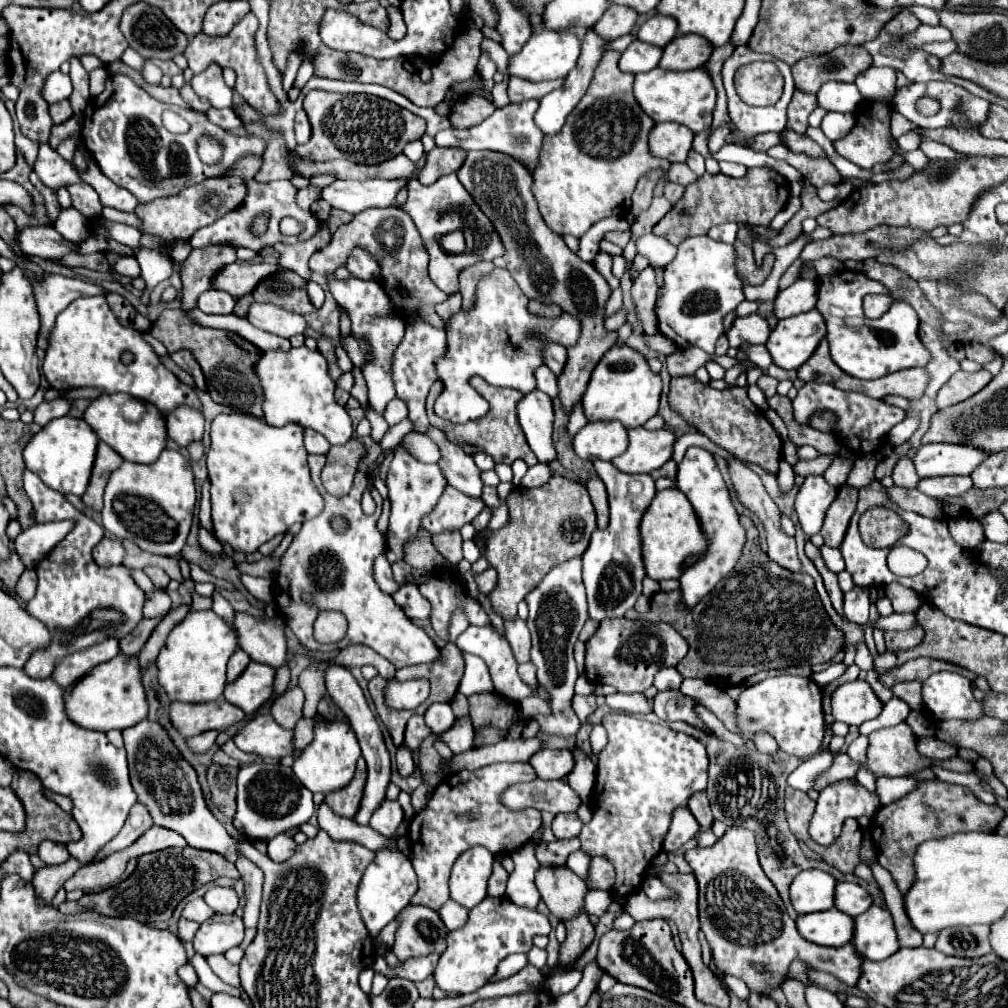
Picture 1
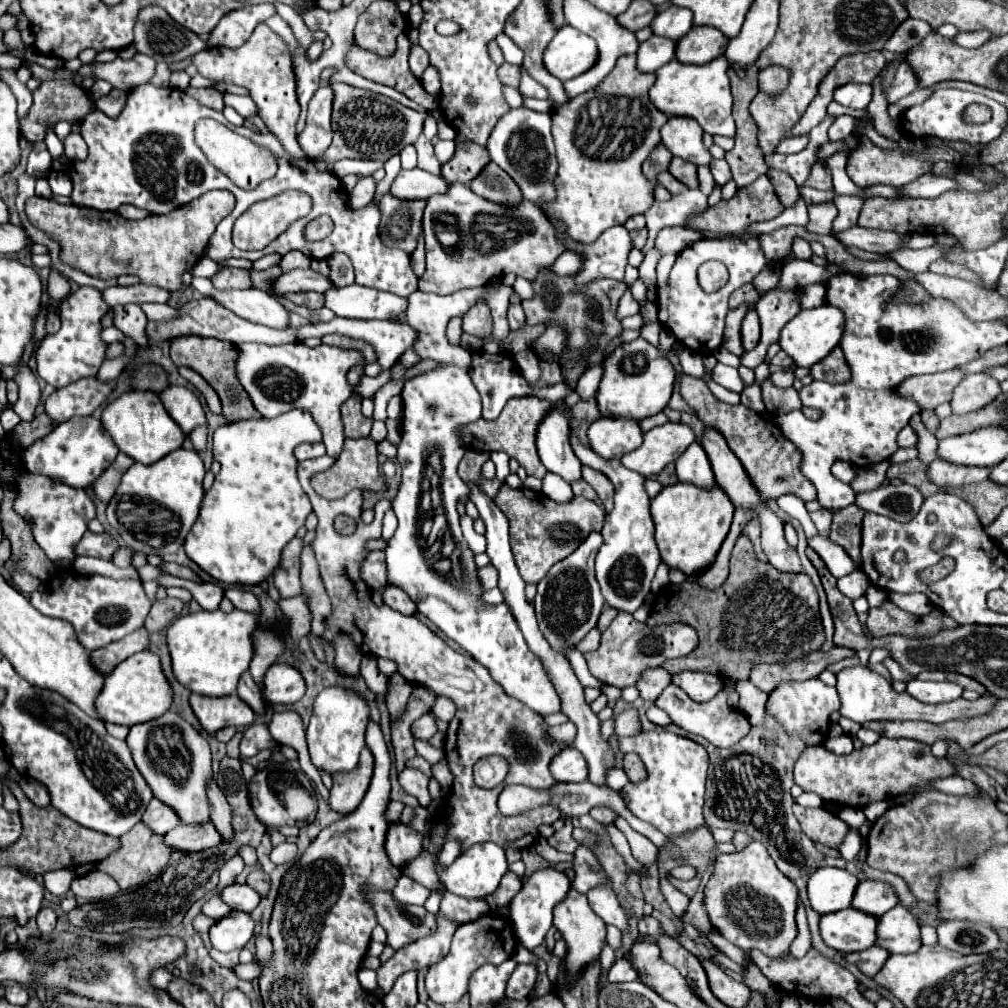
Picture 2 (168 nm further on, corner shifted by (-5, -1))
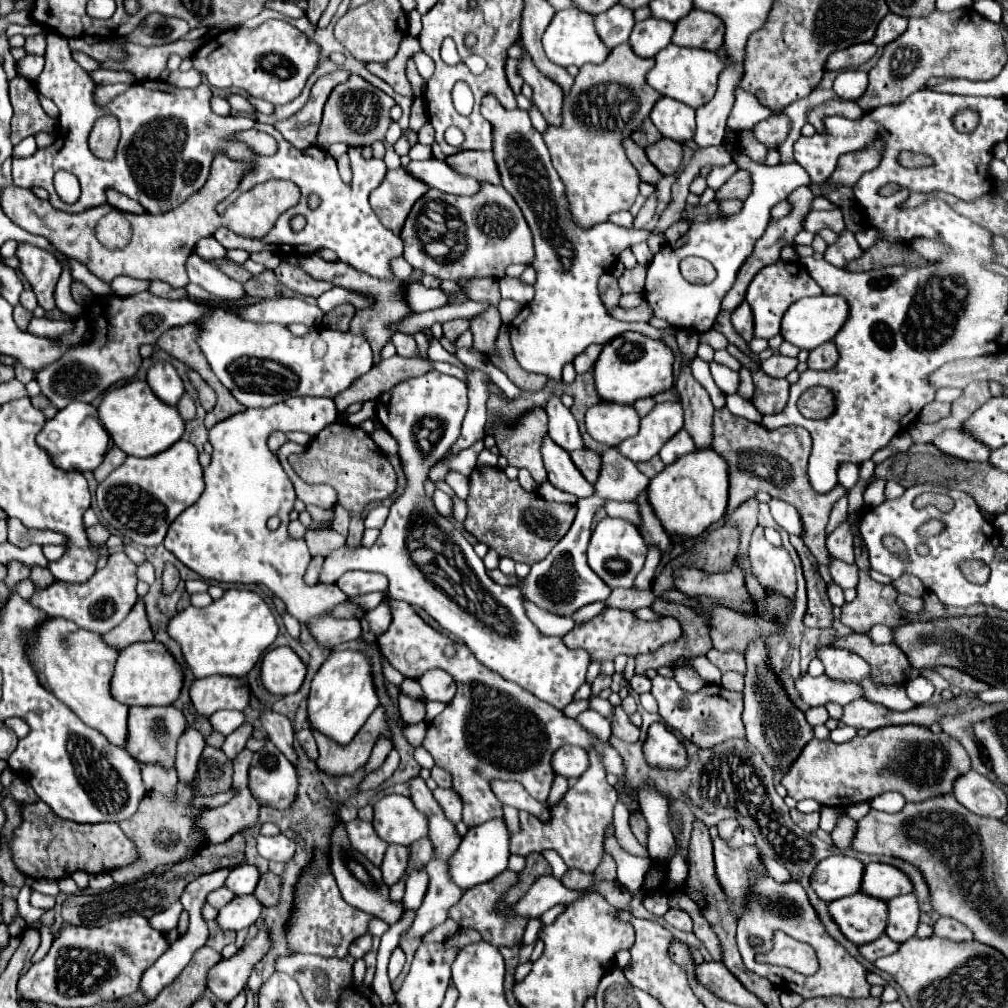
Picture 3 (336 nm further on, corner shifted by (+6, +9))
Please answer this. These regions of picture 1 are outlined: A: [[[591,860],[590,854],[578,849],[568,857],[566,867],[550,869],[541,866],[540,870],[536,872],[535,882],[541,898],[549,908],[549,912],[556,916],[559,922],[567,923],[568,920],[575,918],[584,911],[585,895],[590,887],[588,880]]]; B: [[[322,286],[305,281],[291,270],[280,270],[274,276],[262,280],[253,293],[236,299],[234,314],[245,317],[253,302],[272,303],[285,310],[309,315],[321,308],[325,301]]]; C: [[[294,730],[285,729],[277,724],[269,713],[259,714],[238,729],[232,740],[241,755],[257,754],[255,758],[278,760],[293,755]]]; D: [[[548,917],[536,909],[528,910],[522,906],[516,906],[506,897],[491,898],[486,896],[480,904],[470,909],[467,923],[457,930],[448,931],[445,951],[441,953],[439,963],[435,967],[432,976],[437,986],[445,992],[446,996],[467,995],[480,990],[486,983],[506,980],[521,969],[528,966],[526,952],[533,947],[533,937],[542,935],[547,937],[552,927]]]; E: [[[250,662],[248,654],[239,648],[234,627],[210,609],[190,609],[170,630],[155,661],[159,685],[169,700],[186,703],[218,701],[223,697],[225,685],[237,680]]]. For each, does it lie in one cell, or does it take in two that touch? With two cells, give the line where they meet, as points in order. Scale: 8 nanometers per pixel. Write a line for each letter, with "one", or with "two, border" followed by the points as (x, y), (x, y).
A: two, border (566, 867), (568, 866), (587, 883)
B: two, border (308, 282), (306, 284), (308, 298), (315, 309)
C: one
D: two, border (525, 954), (517, 952), (505, 957), (496, 966), (495, 972), (488, 979), (488, 982)
E: two, border (238, 647), (226, 664), (225, 681), (227, 683)

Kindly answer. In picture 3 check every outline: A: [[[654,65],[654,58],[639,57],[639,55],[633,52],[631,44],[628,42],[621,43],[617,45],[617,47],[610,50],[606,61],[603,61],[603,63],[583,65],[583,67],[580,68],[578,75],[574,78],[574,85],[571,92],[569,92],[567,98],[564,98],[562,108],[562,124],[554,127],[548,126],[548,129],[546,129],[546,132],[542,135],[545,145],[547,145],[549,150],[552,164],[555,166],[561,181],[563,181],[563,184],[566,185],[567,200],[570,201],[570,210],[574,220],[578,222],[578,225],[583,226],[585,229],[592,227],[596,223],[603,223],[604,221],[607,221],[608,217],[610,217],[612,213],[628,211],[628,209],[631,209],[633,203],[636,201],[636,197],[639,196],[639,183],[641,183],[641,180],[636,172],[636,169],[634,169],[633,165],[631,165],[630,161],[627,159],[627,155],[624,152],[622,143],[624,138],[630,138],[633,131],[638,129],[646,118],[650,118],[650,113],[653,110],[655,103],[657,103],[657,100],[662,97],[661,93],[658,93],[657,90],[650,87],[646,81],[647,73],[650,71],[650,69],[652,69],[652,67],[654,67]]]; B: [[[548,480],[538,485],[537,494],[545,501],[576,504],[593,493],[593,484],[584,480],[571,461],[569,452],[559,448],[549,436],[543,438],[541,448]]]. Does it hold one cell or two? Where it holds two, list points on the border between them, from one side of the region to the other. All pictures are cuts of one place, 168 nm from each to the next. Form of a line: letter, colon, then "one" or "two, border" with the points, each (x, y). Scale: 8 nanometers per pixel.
A: one
B: two, border (549, 480), (555, 487), (568, 492), (578, 499)

